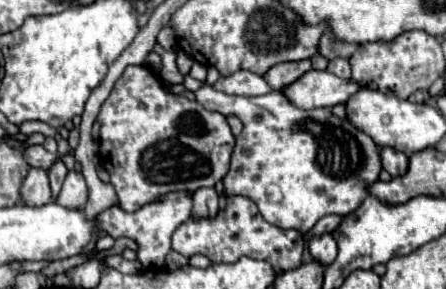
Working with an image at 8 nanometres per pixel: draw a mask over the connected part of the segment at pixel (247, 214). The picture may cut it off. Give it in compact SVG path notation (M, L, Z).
M241 195L227 197L227 207L221 209L215 217L189 217L183 225L173 233L173 249L185 257L191 255L207 255L213 263L235 263L235 259L247 255L251 259L269 261L277 273L295 269L301 265L303 255L303 235L293 229L281 229L263 219L255 203Z

